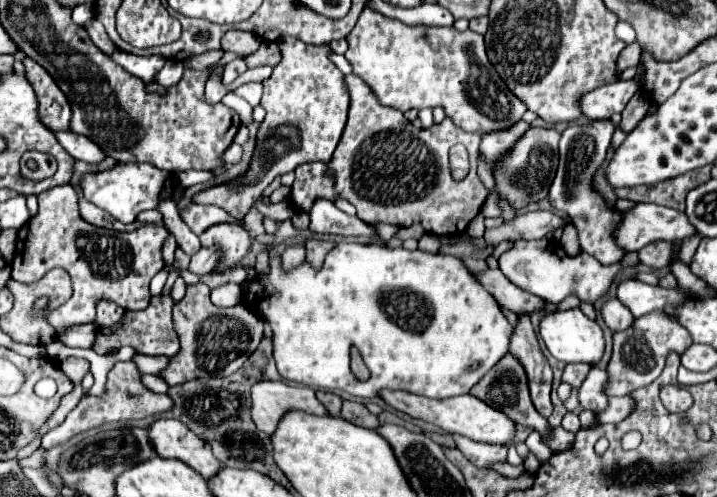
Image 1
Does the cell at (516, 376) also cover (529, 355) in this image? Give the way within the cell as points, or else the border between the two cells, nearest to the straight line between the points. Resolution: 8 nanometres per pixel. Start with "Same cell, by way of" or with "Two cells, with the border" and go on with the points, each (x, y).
Two cells, with the border (509, 352), (513, 353), (520, 360), (520, 363), (522, 363), (523, 368), (526, 370), (529, 392), (536, 411), (547, 418)

